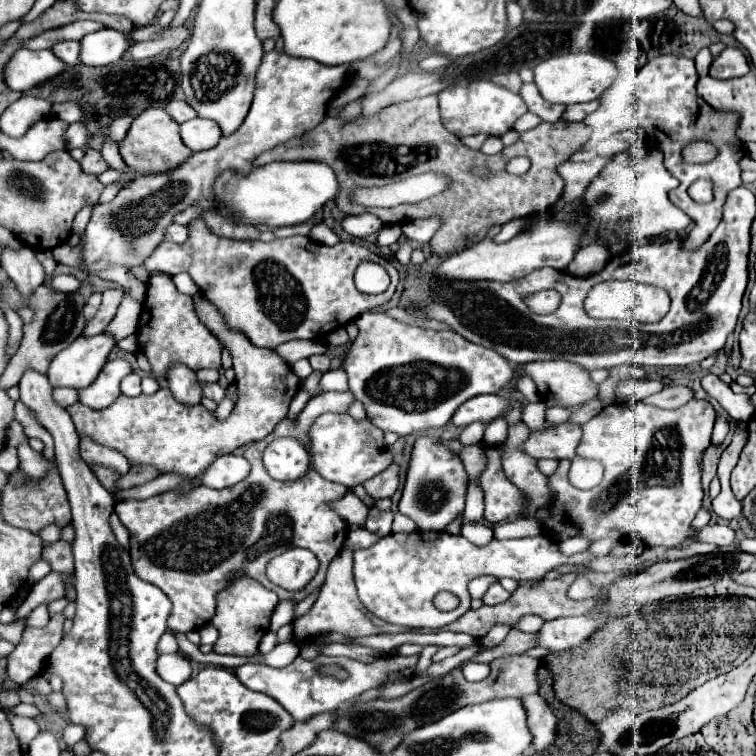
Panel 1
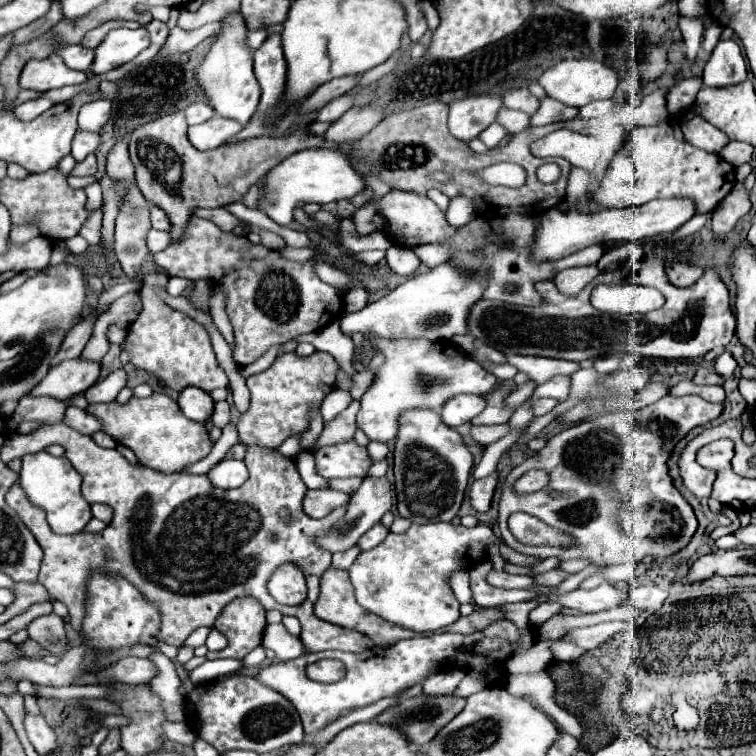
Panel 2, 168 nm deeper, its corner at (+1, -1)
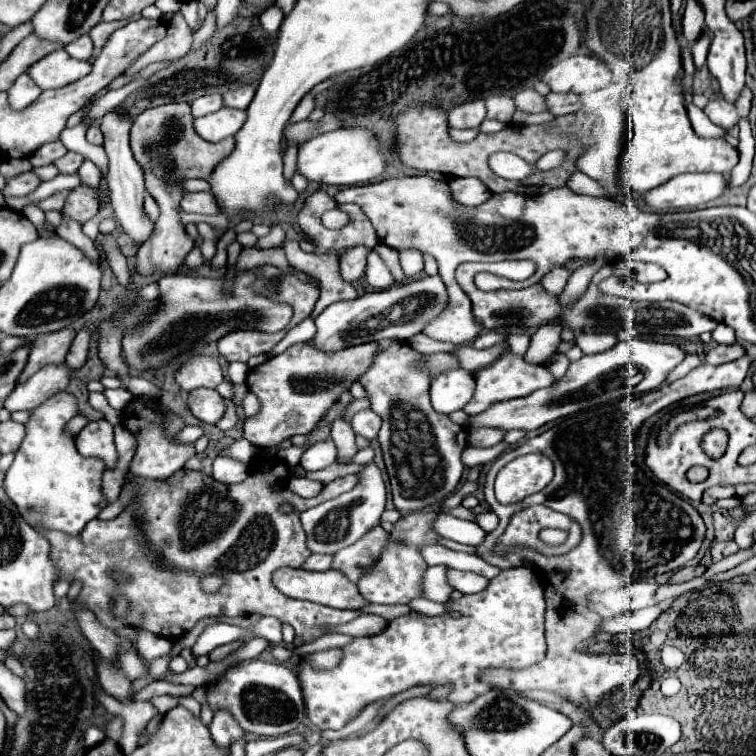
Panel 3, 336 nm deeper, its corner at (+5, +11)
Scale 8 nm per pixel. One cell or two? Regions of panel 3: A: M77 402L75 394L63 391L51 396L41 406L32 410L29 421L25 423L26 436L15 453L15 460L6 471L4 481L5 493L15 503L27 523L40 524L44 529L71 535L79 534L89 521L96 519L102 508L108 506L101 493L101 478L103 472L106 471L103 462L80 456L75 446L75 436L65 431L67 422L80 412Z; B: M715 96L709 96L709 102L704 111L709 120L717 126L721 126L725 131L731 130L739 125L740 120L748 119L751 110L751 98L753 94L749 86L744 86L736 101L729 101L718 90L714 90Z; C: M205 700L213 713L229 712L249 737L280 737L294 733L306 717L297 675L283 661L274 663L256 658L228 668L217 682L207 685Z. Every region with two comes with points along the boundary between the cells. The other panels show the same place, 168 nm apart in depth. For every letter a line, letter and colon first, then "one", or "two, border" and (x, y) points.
A: one
B: one
C: one

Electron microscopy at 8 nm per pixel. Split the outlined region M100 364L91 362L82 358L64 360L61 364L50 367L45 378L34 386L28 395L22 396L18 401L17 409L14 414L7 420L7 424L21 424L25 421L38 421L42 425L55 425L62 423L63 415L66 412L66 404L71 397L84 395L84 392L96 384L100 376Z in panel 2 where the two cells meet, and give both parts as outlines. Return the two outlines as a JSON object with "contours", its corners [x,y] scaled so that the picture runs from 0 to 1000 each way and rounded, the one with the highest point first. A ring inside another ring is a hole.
{"contours":[[[[108,474],[85,476],[66,485],[60,500],[37,520],[42,525],[67,525],[82,532],[94,525],[111,522],[111,519],[127,508],[132,497],[132,481]]],[[[29,524],[24,530],[22,541],[9,556],[9,561],[28,561],[33,557],[50,557],[56,562],[73,562],[82,560],[87,545],[85,532],[67,528],[67,525]]]]}

